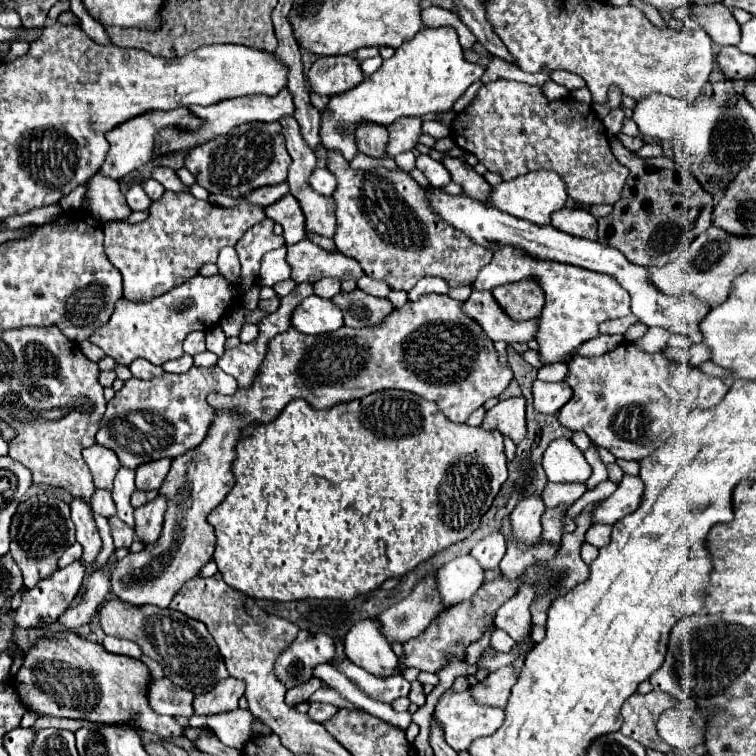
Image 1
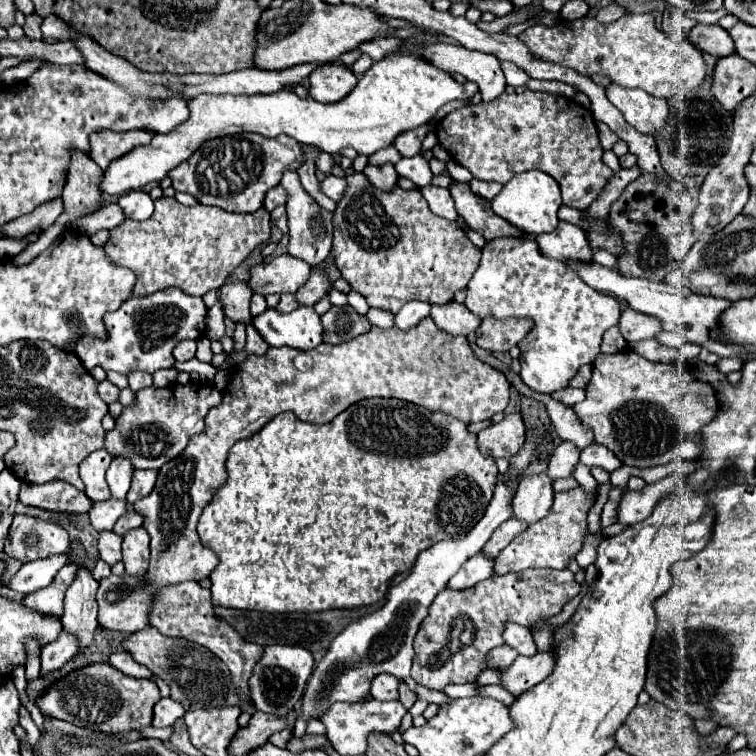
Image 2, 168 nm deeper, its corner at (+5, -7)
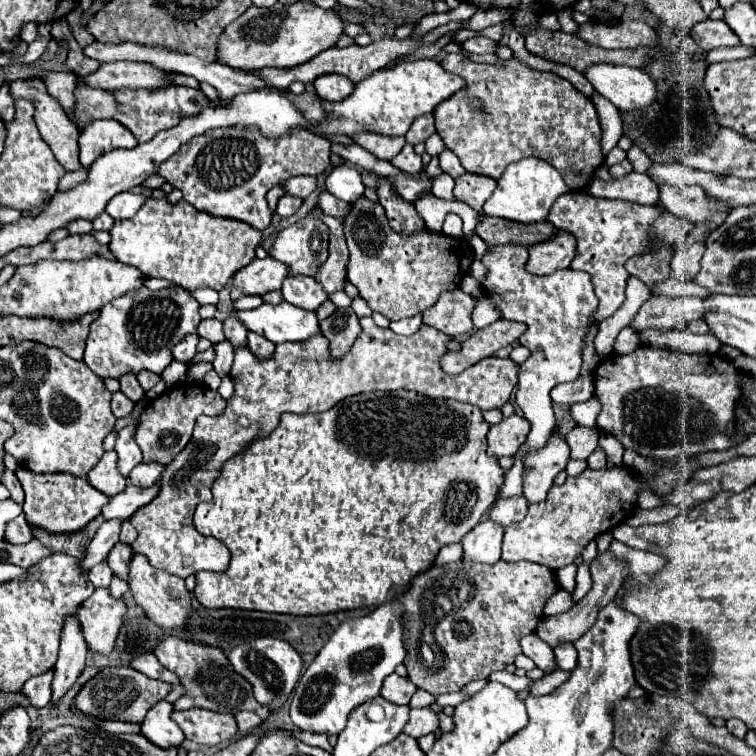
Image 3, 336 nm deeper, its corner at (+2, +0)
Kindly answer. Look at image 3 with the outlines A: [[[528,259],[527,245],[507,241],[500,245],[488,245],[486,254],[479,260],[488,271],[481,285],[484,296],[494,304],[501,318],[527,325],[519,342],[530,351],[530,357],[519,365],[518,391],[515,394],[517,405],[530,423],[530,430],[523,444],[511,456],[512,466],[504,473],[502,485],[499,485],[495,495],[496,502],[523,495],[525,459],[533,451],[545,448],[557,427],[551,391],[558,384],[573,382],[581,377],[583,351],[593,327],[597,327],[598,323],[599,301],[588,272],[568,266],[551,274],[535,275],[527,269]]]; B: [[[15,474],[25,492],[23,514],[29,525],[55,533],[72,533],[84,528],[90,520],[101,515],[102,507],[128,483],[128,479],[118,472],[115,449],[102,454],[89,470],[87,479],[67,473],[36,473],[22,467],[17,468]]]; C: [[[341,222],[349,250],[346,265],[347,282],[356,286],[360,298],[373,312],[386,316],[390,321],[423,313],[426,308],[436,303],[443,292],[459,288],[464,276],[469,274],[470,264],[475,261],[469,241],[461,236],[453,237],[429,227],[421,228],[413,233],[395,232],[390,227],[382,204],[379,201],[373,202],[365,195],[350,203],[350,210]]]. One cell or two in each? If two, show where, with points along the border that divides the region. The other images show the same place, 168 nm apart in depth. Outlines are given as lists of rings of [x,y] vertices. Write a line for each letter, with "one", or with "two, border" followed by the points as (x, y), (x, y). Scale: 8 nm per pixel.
A: one
B: two, border (87, 478), (89, 483), (110, 497)
C: one

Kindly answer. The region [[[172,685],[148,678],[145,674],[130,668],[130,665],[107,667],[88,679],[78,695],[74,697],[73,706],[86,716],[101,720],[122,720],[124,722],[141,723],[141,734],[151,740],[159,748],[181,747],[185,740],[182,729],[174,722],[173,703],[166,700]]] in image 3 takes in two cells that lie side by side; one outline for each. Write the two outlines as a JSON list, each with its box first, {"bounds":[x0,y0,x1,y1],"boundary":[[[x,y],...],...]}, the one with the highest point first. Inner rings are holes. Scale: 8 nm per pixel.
[{"bounds":[73,665,172,723],"boundary":[[[130,665],[120,667],[107,667],[101,672],[88,679],[78,695],[74,697],[73,706],[83,712],[86,716],[99,718],[101,720],[122,720],[124,722],[141,723],[150,708],[159,700],[166,699],[172,685],[148,678],[145,674],[130,668]]]},{"bounds":[141,699,185,748],"boundary":[[[166,699],[148,710],[141,726],[141,734],[159,748],[181,747],[185,740],[182,729],[173,719],[173,703]]]}]

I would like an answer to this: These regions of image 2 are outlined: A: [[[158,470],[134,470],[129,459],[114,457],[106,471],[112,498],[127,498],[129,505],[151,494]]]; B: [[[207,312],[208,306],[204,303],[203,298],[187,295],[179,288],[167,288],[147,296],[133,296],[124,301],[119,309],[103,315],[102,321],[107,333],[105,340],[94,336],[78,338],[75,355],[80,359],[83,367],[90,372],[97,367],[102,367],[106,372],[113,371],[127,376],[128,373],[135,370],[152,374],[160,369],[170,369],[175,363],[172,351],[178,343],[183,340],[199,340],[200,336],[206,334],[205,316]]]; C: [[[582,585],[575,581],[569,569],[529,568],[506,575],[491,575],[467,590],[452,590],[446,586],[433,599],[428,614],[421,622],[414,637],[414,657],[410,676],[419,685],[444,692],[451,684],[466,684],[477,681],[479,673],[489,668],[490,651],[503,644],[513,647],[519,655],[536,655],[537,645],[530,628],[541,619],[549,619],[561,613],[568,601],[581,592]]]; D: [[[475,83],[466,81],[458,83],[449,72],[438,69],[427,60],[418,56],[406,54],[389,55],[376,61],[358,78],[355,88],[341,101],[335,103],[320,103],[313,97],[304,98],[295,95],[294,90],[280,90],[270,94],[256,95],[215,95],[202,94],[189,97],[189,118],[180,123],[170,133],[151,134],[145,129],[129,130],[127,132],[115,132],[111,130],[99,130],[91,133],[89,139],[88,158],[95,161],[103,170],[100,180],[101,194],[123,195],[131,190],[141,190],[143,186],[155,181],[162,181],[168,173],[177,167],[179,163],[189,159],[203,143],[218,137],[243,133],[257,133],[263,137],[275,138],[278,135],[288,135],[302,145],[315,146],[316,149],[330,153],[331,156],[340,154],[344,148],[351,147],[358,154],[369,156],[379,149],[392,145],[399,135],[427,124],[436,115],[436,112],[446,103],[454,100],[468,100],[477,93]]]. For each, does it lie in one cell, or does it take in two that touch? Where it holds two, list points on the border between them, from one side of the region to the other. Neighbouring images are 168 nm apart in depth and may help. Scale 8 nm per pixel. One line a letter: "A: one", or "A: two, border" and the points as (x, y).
A: two, border (134, 470), (125, 495), (126, 497)
B: one
C: two, border (529, 628), (510, 621), (502, 632), (502, 639), (505, 643)
D: two, border (154, 134), (147, 144), (135, 146), (122, 156), (116, 158), (103, 170)

